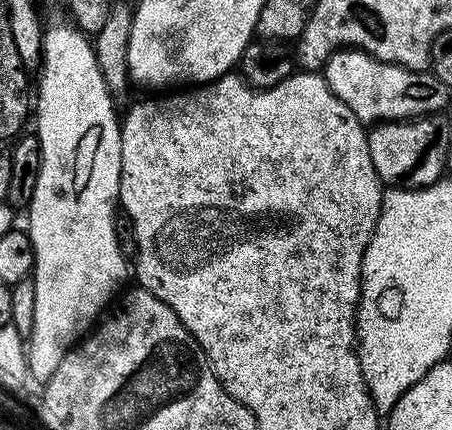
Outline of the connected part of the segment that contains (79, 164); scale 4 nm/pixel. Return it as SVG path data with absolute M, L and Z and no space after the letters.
M69 23L51 27L49 25L44 30L39 76L41 78L35 81L35 121L37 117L35 132L41 144L43 163L39 167L39 183L35 183L35 195L29 206L27 206L27 213L29 213L27 232L35 251L35 263L31 274L31 279L35 283L35 323L32 331L27 334L27 360L29 373L32 375L34 382L44 383L51 379L51 375L55 375L55 367L59 367L59 363L63 363L67 351L72 349L82 337L86 336L92 330L98 318L106 312L107 306L114 300L118 290L122 288L120 285L121 280L125 277L127 259L120 253L117 246L115 223L113 222L113 218L119 212L119 198L121 195L121 121L119 120L119 113L117 117L116 107L113 106L114 94L103 79L103 71L99 71L99 63L95 59L95 51L90 38Z

